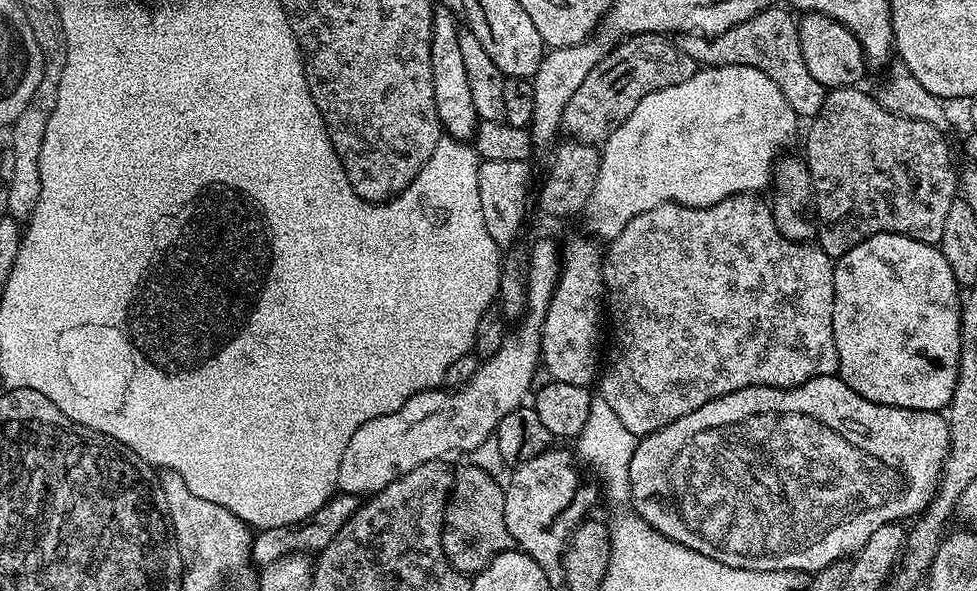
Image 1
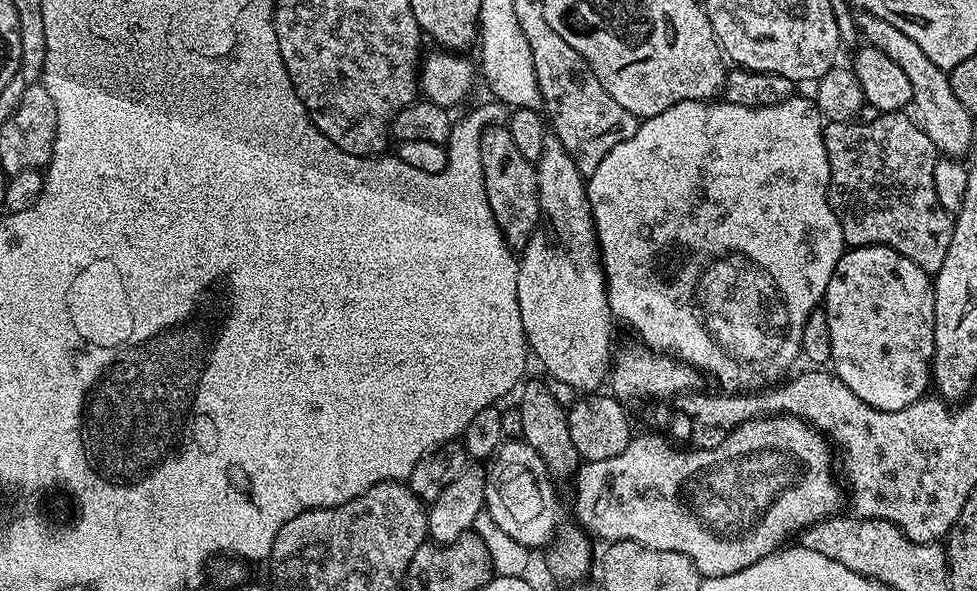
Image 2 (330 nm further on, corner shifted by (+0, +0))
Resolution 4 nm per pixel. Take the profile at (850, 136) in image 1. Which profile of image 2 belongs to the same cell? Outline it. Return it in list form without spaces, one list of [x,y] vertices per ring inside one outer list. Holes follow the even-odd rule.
[[[903,111],[881,112],[874,121],[849,122],[846,124],[842,122],[825,123],[824,145],[826,146],[826,154],[828,155],[828,165],[830,166],[828,201],[838,218],[838,222],[842,226],[844,243],[849,249],[870,248],[873,246],[893,248],[898,254],[910,258],[910,262],[914,262],[923,272],[934,274],[938,270],[942,270],[942,262],[946,262],[946,250],[950,250],[954,216],[953,213],[945,210],[942,202],[938,202],[938,194],[934,194],[934,166],[938,159],[934,142],[930,142],[930,138],[925,134],[924,129],[920,127],[919,123],[911,115],[908,115],[909,117],[904,115],[908,114],[905,114]]]

